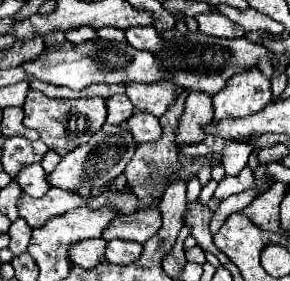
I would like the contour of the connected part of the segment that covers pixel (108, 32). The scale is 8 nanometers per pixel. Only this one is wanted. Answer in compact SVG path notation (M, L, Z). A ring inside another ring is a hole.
M101 27L101 29L97 29L97 35L103 39L109 39L109 41L125 41L123 31L117 27Z

